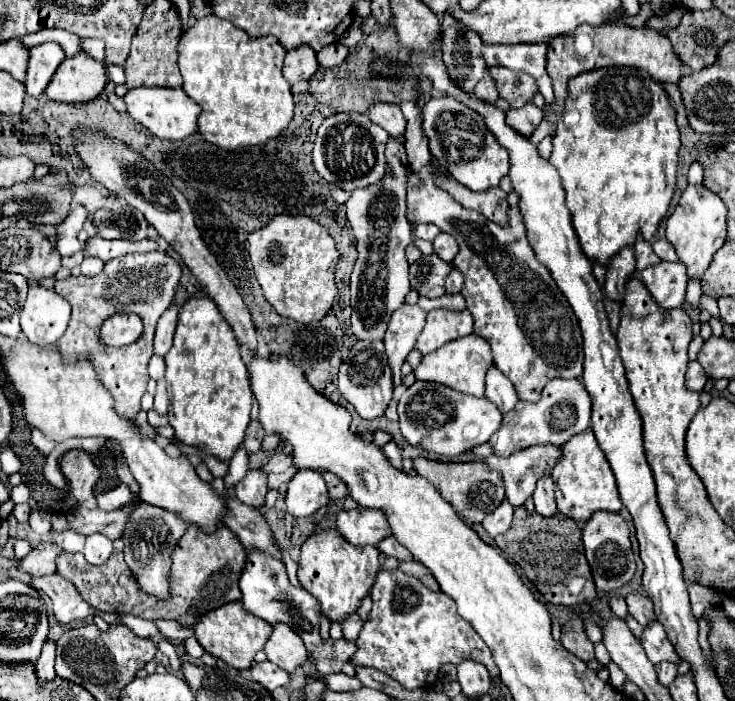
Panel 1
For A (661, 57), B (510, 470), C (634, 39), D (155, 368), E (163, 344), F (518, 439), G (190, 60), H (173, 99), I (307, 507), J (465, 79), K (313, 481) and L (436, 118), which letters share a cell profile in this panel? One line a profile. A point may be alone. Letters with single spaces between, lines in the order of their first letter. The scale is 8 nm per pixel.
A C
B
D
E
F
G
H
I K
J
L

